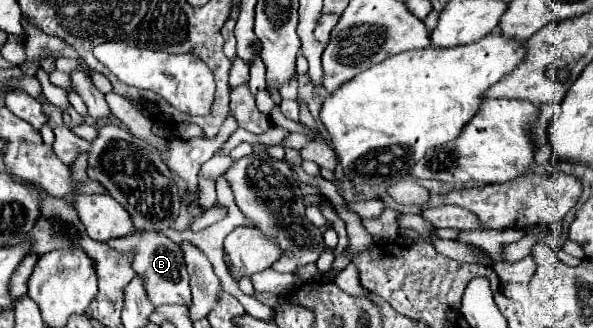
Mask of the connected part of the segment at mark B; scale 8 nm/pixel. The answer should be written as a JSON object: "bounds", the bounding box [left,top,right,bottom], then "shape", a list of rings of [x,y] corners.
{"bounds":[108,232,192,306],"shape":[[[134,232],[126,238],[114,238],[108,244],[122,254],[132,254],[132,268],[140,278],[144,278],[144,288],[148,290],[148,298],[154,306],[160,306],[160,304],[186,304],[186,306],[190,306],[192,304],[182,248],[176,242],[172,242],[166,234]]]}

